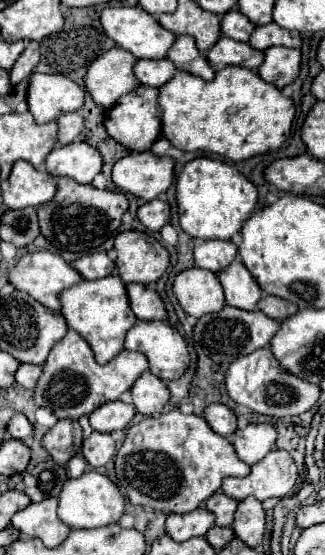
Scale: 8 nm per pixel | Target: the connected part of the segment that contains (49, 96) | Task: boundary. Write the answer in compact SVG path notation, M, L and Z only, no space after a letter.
M32 74L30 84L28 84L26 102L28 102L28 110L32 112L34 120L38 124L44 124L44 122L56 120L60 114L76 112L78 108L82 108L84 96L86 96L84 90L76 82L68 80L66 76L60 76L60 74Z

